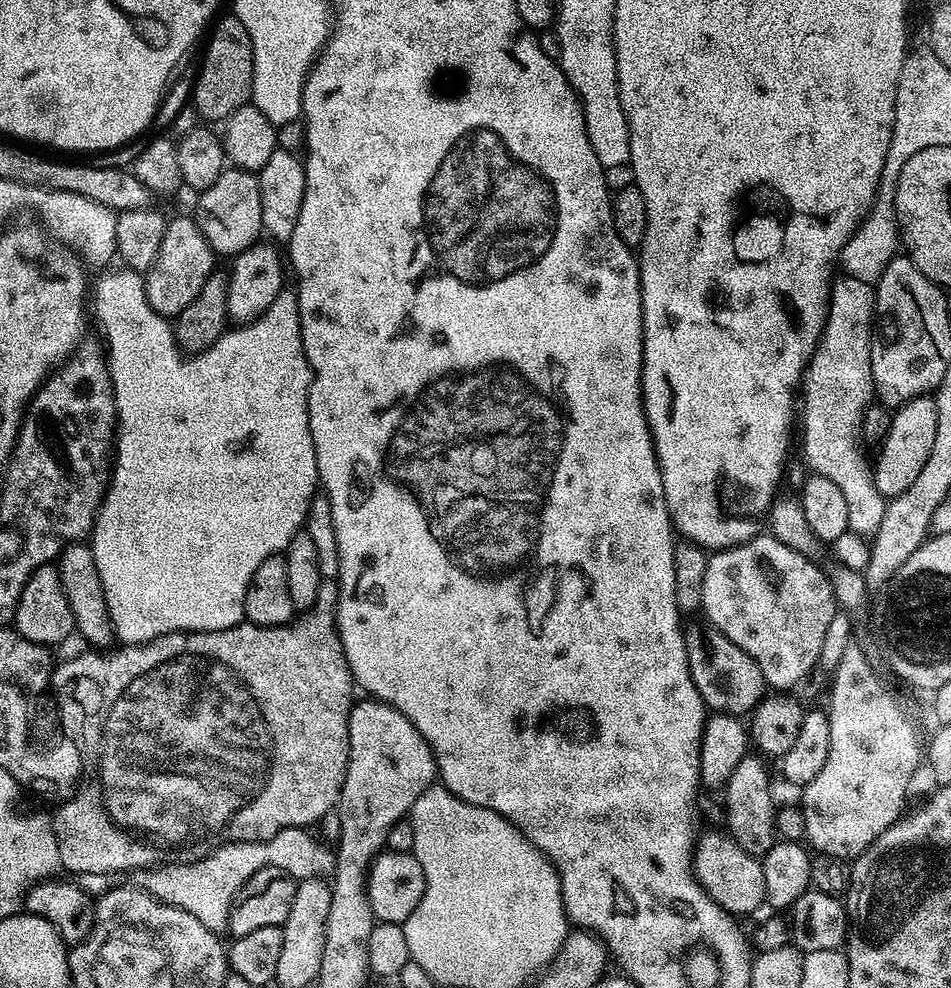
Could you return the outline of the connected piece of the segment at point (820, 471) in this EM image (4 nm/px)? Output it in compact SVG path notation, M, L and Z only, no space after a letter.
M847 274L833 279L828 293L824 335L808 361L802 381L803 459L815 475L830 478L830 482L842 490L849 529L865 538L878 530L886 503L886 497L876 488L876 473L860 437L864 415L874 400L872 337L875 307L873 285L858 282L858 278Z

